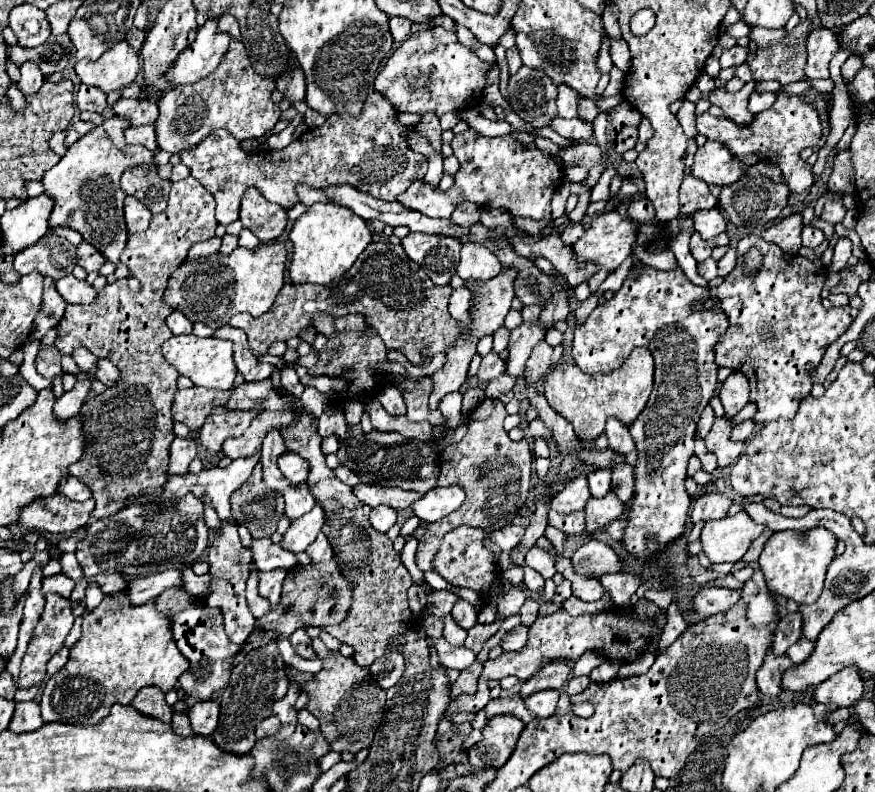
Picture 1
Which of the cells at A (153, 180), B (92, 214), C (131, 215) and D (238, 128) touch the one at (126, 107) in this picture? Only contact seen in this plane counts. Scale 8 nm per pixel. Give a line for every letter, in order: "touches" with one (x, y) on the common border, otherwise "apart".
A: apart
B: touches (124, 117)
C: apart
D: touches (158, 112)

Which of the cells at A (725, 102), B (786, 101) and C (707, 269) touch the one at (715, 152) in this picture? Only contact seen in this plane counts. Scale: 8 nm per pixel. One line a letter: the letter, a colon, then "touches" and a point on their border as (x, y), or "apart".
A: apart
B: touches (732, 152)
C: apart

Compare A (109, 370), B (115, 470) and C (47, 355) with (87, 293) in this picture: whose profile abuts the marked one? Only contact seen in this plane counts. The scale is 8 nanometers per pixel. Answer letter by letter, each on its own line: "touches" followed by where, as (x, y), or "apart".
A: apart
B: touches (83, 304)
C: apart

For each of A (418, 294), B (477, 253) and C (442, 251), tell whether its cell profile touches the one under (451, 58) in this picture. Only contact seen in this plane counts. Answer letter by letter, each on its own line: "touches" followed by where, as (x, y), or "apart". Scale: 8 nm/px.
A: apart
B: apart
C: apart

